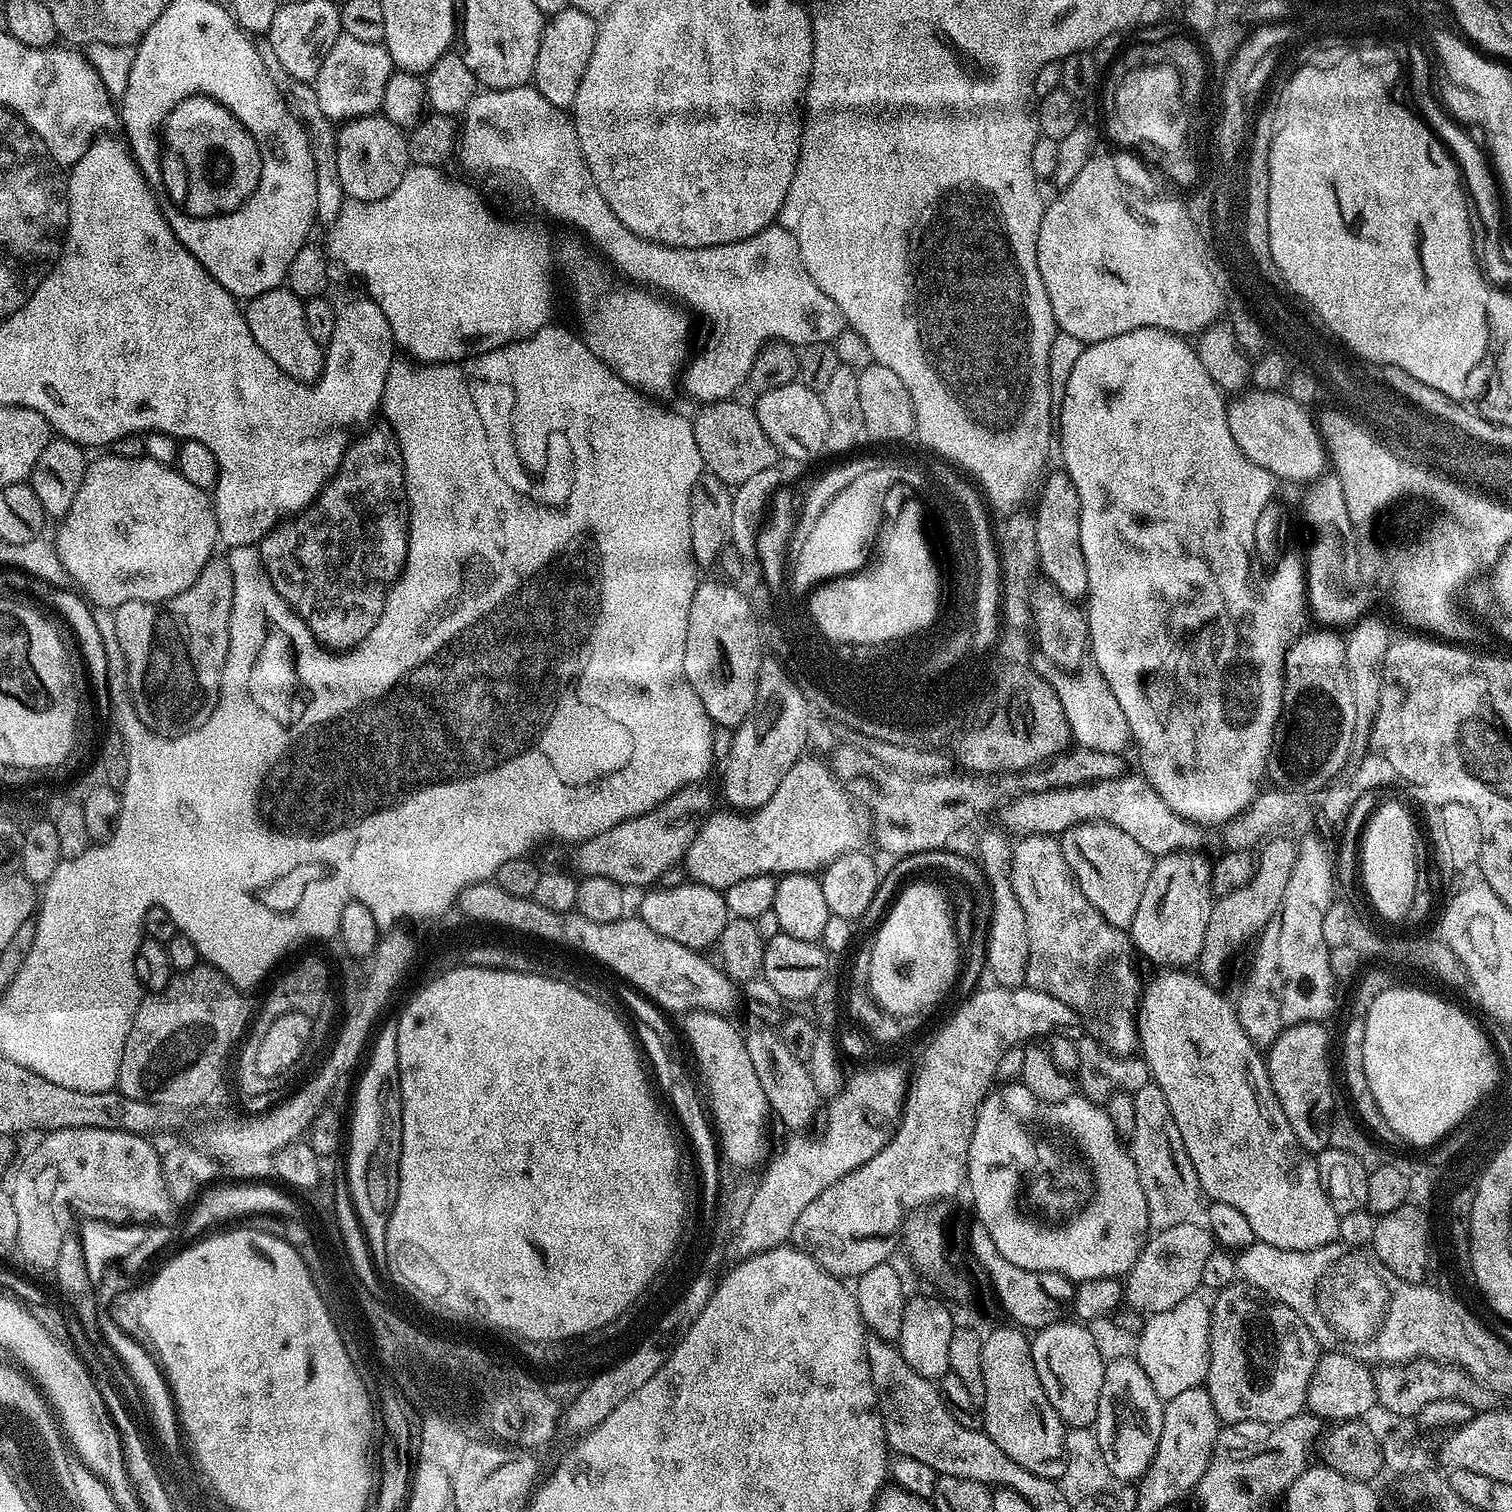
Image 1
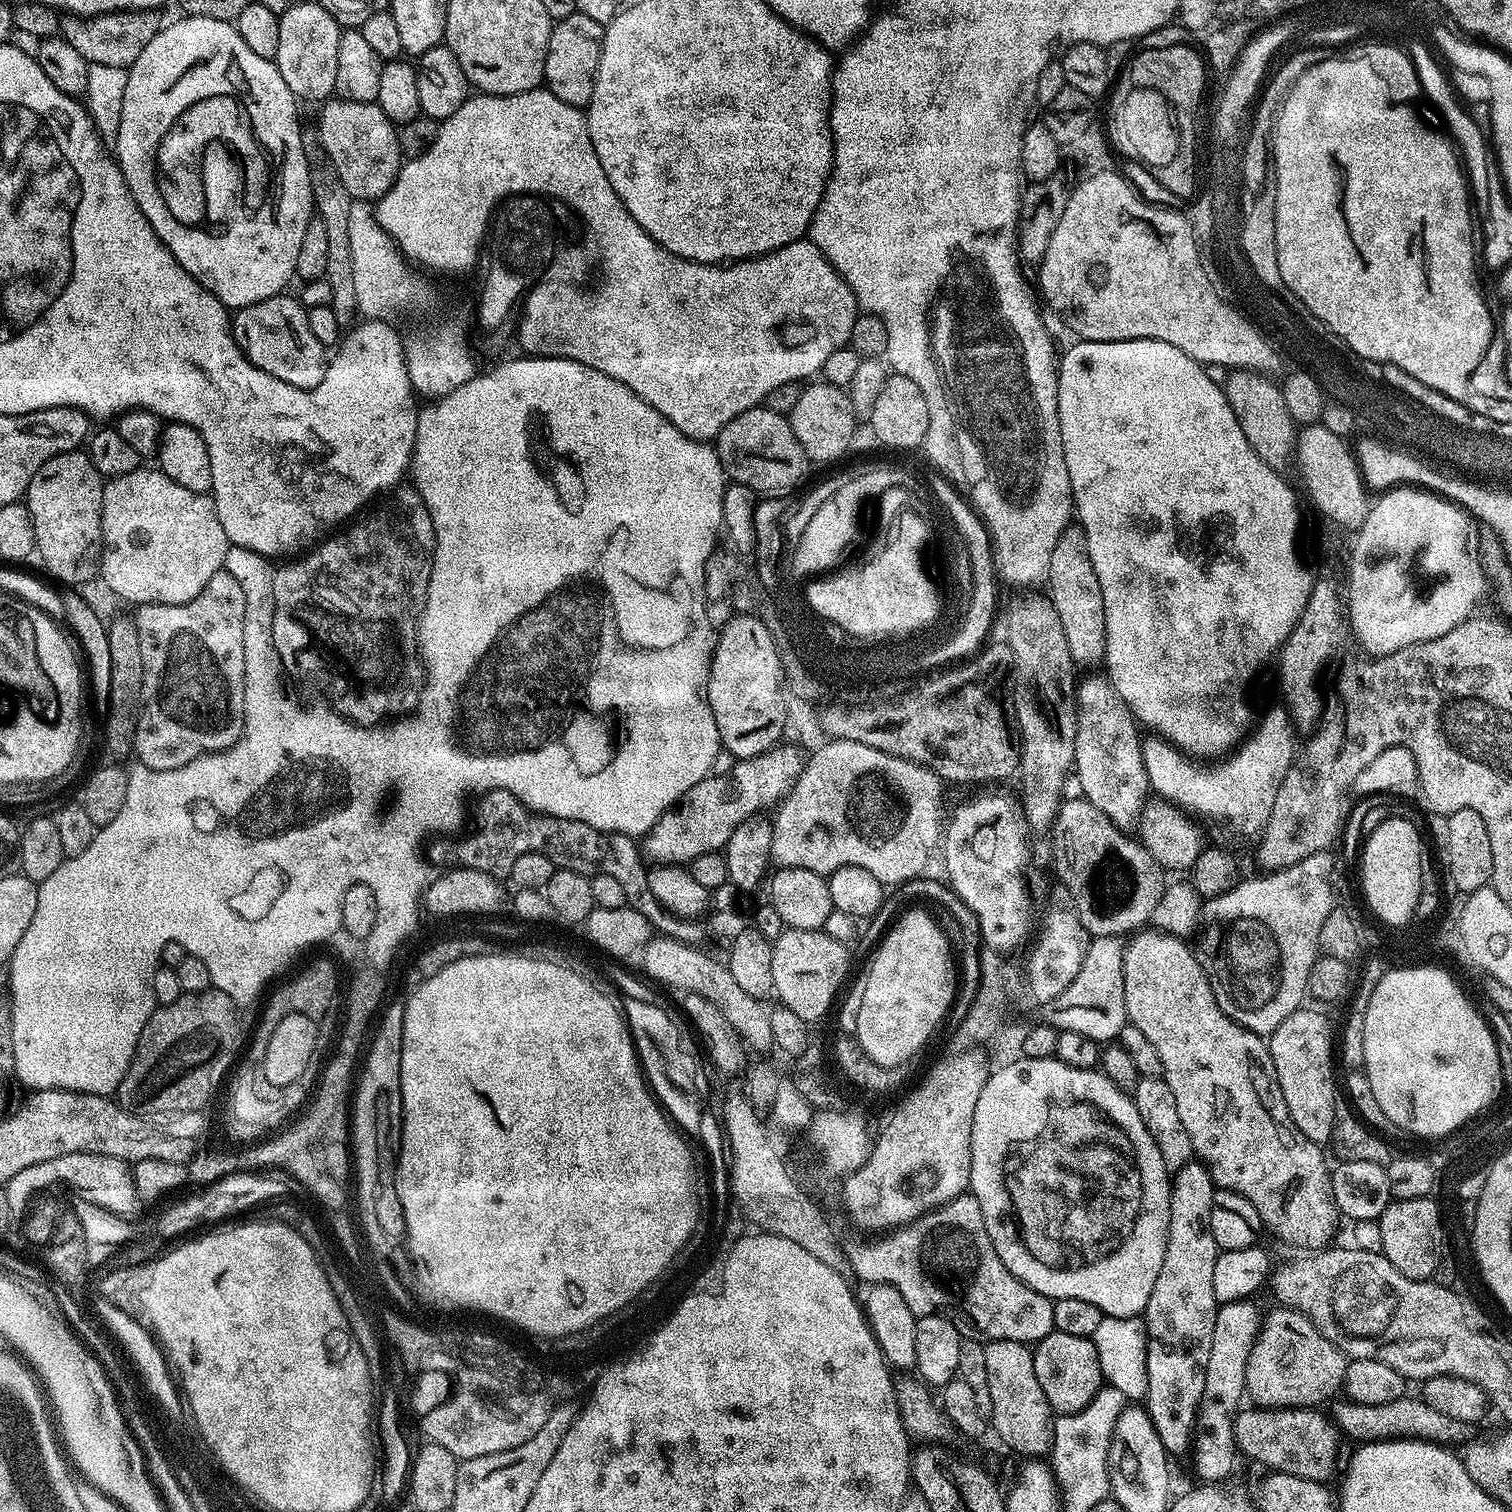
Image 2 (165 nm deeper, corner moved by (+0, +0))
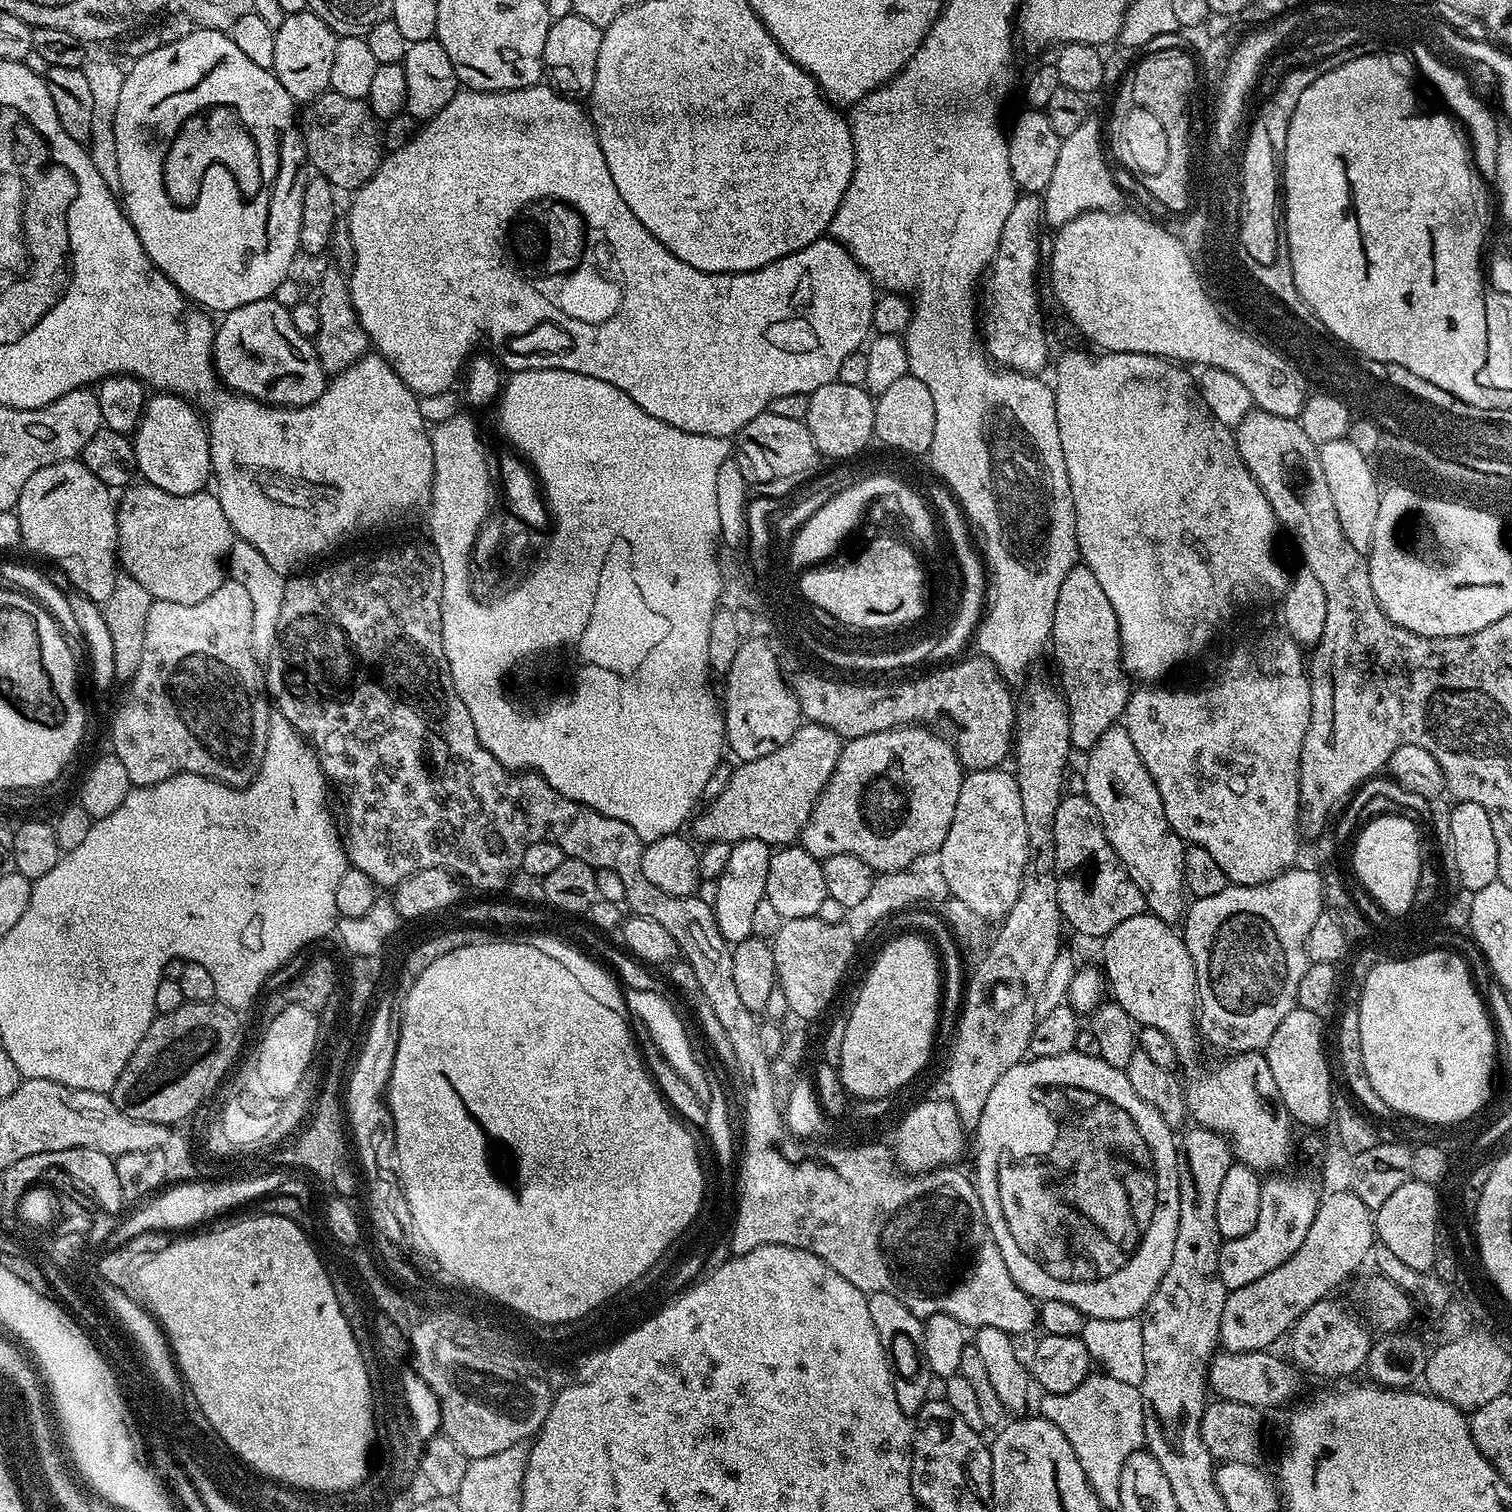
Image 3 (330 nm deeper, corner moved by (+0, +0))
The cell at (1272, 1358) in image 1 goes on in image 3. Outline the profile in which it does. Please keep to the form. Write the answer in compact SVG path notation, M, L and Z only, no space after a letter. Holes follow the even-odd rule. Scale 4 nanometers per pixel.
M1332 1298L1322 1299L1310 1306L1310 1310L1300 1315L1290 1329L1293 1356L1291 1359L1295 1367L1305 1373L1313 1372L1316 1376L1355 1377L1352 1375L1367 1365L1368 1352L1374 1343L1373 1333L1361 1324L1342 1305L1335 1304Z

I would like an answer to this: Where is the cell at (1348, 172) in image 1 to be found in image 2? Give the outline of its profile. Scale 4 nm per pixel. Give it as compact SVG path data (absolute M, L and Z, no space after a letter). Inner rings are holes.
M1326 58L1320 62L1322 70L1308 72L1308 76L1304 76L1284 97L1274 120L1276 128L1274 124L1274 131L1270 136L1272 158L1276 166L1274 199L1277 264L1282 282L1305 304L1311 314L1321 320L1333 337L1337 336L1350 351L1357 352L1355 355L1359 359L1393 364L1406 374L1418 378L1418 382L1422 382L1427 388L1438 390L1443 396L1457 398L1466 394L1468 385L1472 383L1474 366L1482 362L1494 335L1492 312L1476 281L1478 248L1477 245L1472 245L1474 212L1470 207L1470 185L1461 157L1451 139L1440 140L1440 136L1432 136L1428 128L1420 128L1412 112L1404 112L1404 108L1388 108L1388 96L1383 93L1383 78L1373 78L1372 70L1366 70L1364 64L1358 62L1356 72L1356 62L1351 64L1350 61L1342 61L1340 72L1328 72Z

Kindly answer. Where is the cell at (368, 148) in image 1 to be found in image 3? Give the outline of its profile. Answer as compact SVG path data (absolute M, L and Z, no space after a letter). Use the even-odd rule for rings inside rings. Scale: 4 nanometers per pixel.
M331 90L323 92L307 108L304 148L316 167L315 171L324 176L336 190L345 188L348 194L355 193L376 173L382 159L382 132L376 117L365 101L342 98L342 94Z

